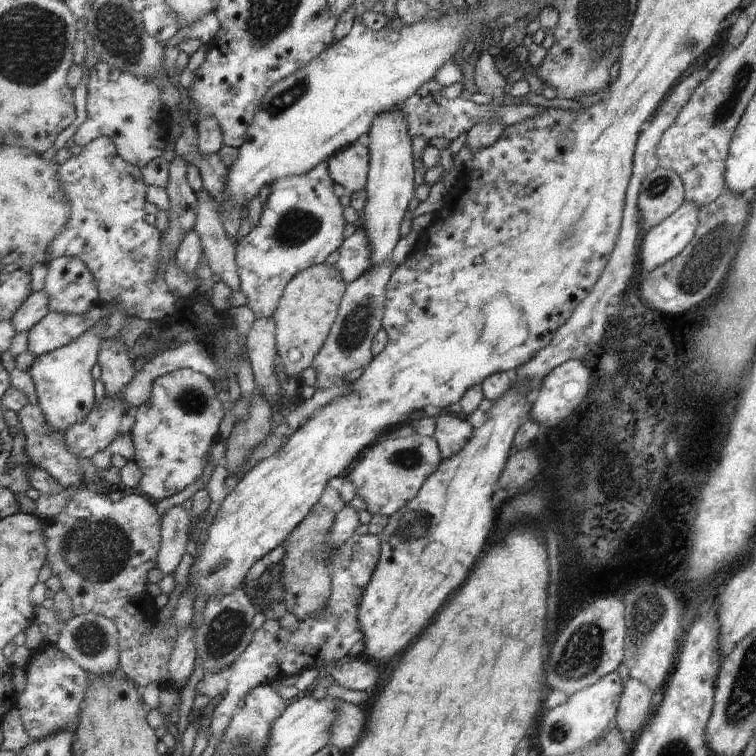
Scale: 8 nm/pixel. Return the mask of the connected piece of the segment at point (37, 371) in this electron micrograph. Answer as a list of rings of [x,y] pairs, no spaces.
[[[105,318],[75,342],[36,357],[29,368],[37,392],[37,404],[43,410],[49,426],[55,432],[66,433],[71,426],[83,422],[95,406],[97,396],[95,396],[95,380],[91,370],[97,364],[101,344],[106,340],[106,338],[103,338],[103,334],[105,334],[107,322],[109,320]]]

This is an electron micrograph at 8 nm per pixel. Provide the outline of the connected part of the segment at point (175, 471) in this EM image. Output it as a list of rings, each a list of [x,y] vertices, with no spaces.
[[[184,368],[153,382],[151,400],[137,408],[131,434],[136,448],[134,463],[142,471],[139,487],[148,498],[175,496],[203,476],[209,450],[223,427],[223,416],[222,397],[206,374]]]

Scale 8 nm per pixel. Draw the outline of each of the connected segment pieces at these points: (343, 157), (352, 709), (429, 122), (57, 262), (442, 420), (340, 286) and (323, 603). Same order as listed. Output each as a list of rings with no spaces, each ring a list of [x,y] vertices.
[[[357,141],[328,159],[330,175],[348,193],[366,188],[370,171],[370,150]]]
[[[334,698],[333,704],[337,704],[337,720],[333,722],[331,743],[343,752],[351,750],[357,744],[355,738],[359,740],[365,728],[365,714],[361,712],[361,706],[339,698]]]
[[[429,80],[428,83],[423,84],[420,90],[416,92],[411,98],[408,98],[401,104],[405,120],[409,124],[409,133],[412,138],[423,136],[428,140],[431,138],[448,138],[450,141],[459,138],[464,132],[467,134],[471,132],[477,124],[483,124],[487,120],[501,120],[505,126],[512,124],[521,124],[525,122],[525,106],[519,105],[479,105],[467,98],[456,98],[449,100],[443,92],[443,84],[440,80]]]
[[[63,256],[52,259],[47,270],[48,273],[43,287],[45,292],[49,294],[50,312],[85,316],[85,314],[92,313],[93,306],[101,303],[100,288],[97,288],[95,276],[80,257]]]
[[[455,414],[435,415],[436,429],[434,437],[440,445],[444,460],[457,456],[473,438],[475,429],[467,419],[459,418]]]
[[[315,264],[301,272],[285,289],[274,314],[278,356],[288,377],[299,377],[313,366],[338,317],[349,282],[336,264]]]
[[[327,487],[320,502],[284,543],[285,554],[280,573],[283,600],[286,610],[301,621],[313,620],[323,612],[329,612],[329,600],[333,596],[333,556],[337,556],[332,544],[332,528],[337,515],[345,507],[338,490]]]

